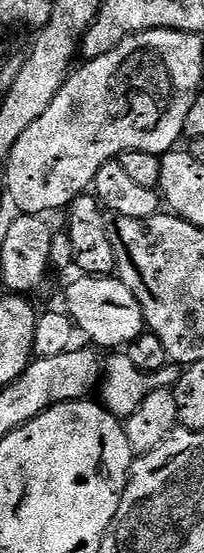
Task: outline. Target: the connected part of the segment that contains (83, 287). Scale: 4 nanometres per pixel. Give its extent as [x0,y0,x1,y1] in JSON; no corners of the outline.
[64,274,144,350]

